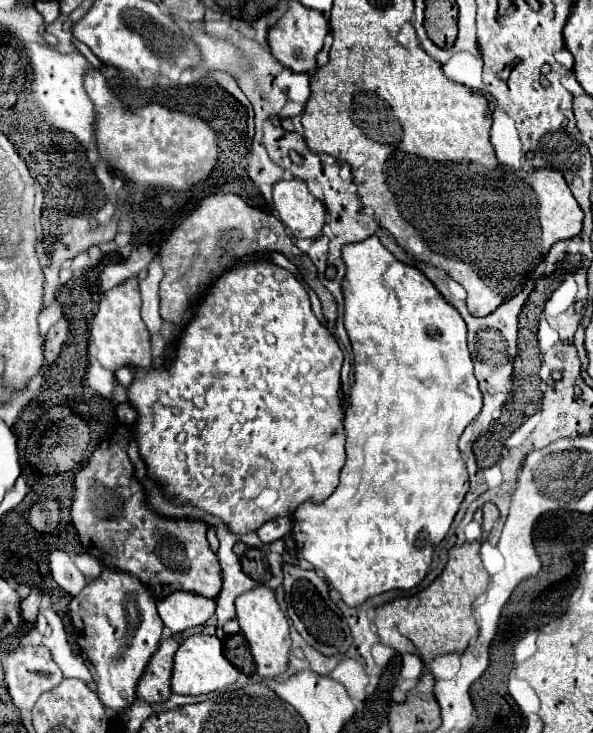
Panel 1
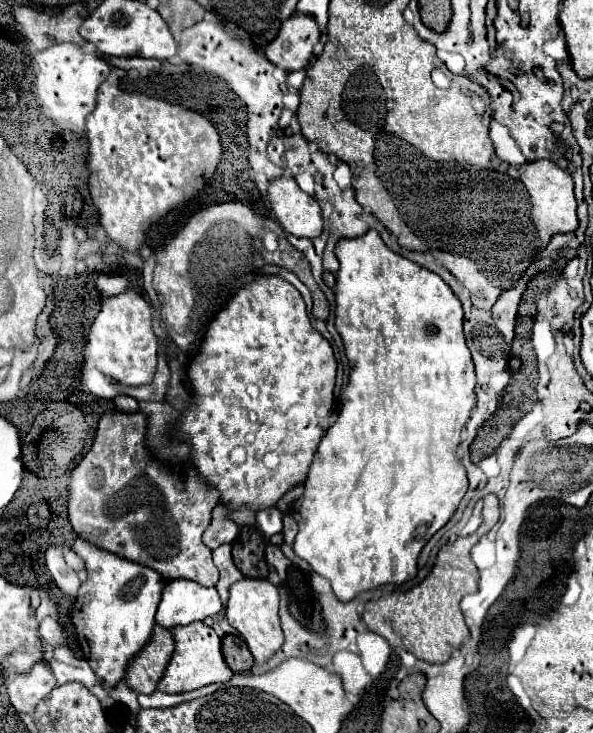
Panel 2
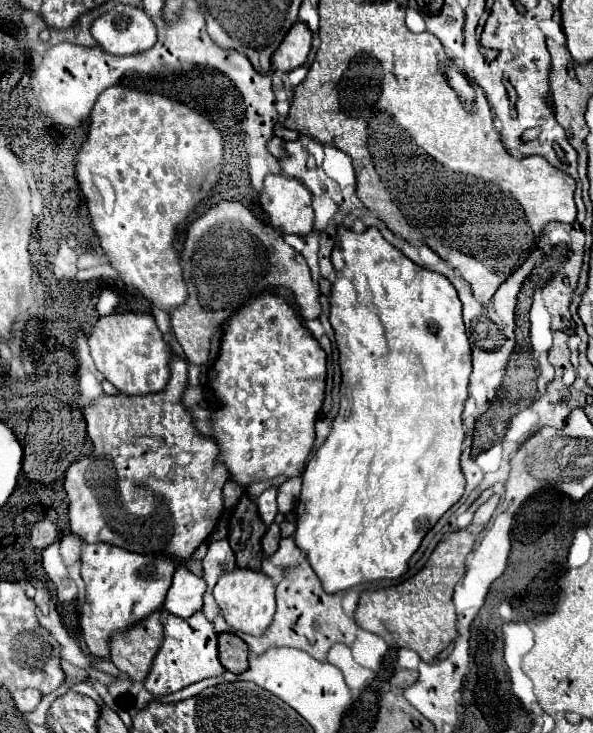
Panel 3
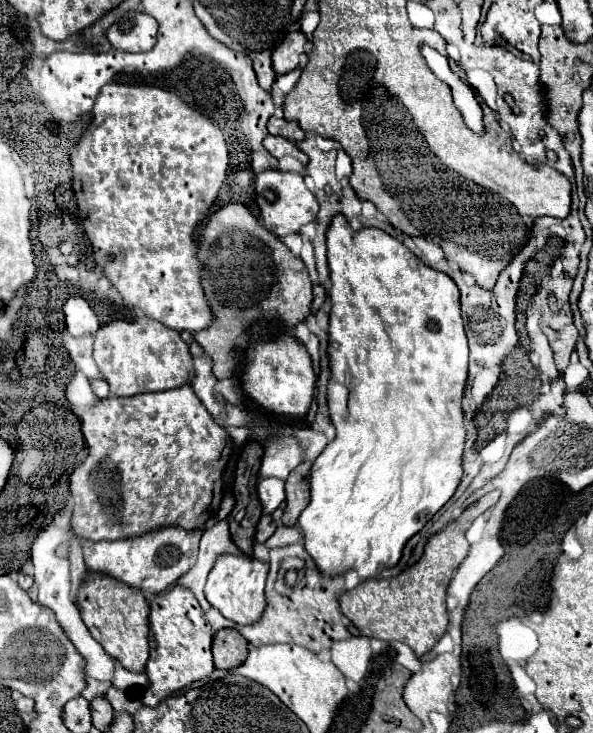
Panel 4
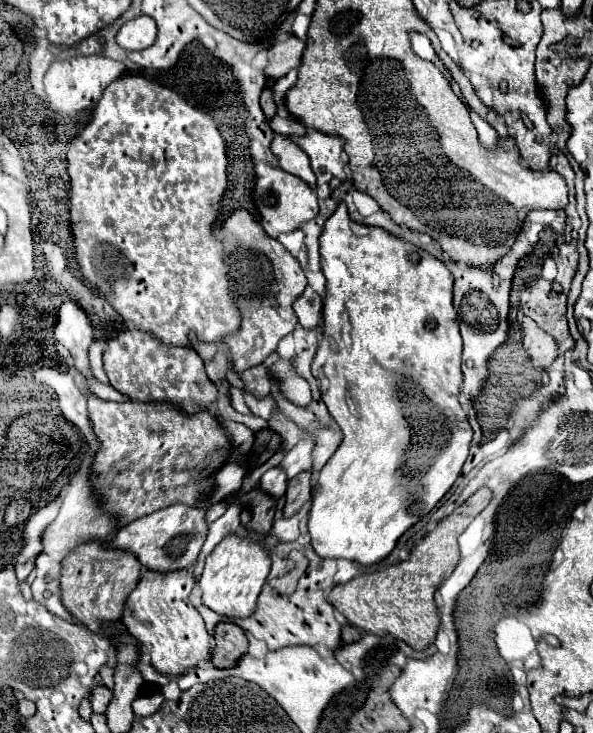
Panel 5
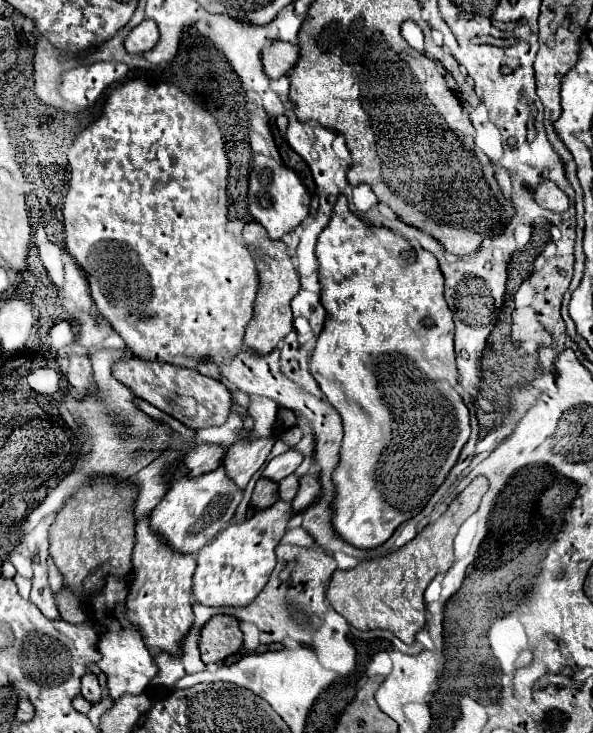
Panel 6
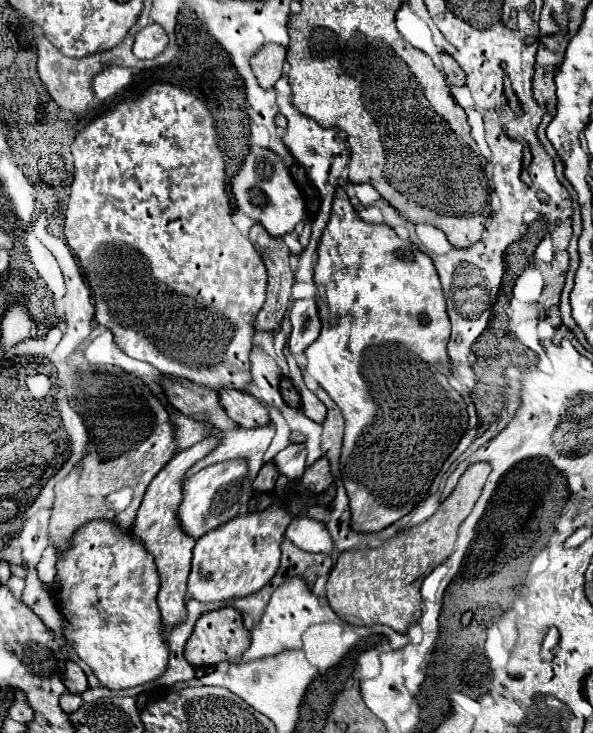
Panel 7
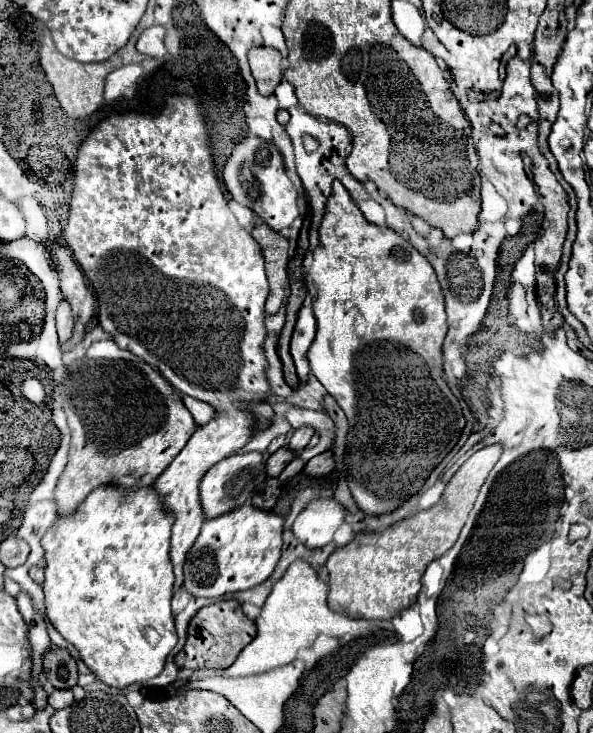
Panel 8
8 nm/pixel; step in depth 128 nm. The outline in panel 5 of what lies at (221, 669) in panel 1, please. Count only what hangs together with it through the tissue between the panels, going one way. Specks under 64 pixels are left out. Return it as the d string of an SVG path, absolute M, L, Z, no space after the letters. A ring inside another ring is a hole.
M190 570L178 572L144 572L136 590L130 594L124 610L124 626L134 638L138 638L150 652L152 666L166 676L182 676L194 670L200 662L210 660L210 636L204 628L204 620L190 604L190 592L194 588L194 576ZM152 694L152 696L146 696L146 698L136 698L132 708L134 708L136 716L150 716L162 706L162 702L164 702L162 694Z

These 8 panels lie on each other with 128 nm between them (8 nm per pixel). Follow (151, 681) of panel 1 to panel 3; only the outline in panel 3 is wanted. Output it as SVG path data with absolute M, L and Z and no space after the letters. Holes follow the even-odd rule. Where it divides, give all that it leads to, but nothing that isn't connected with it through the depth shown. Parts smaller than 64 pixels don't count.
M154 612L130 630L114 634L110 642L112 664L130 680L144 682L162 644L162 632L164 626L160 622L160 612Z

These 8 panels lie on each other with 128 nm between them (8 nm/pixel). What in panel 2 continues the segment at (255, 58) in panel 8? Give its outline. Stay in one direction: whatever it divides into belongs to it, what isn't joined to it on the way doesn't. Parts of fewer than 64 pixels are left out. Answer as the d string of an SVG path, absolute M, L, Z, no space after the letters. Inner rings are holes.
M294 12L290 20L282 22L278 36L266 46L266 56L272 64L292 72L306 68L314 46L320 40L318 24L312 16Z

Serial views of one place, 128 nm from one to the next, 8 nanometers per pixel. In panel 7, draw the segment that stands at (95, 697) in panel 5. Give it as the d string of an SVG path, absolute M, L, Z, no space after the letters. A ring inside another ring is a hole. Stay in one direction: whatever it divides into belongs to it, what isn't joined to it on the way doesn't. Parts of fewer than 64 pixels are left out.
M76 662L66 664L66 672L64 672L62 680L64 680L64 684L68 686L68 690L72 694L82 694L82 692L88 690L88 678L86 678L84 670Z

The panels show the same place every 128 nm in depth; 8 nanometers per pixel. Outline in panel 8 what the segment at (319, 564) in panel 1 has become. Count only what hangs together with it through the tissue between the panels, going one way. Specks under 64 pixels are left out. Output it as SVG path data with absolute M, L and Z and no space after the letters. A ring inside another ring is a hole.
M334 180L332 196L328 198L326 214L324 214L324 220L322 220L318 232L320 232L320 244L314 250L314 262L312 262L312 268L310 268L308 278L306 278L308 280L308 292L312 296L312 310L314 310L314 316L318 320L318 332L316 332L316 338L314 338L314 342L310 346L310 352L308 352L310 370L320 380L320 384L328 390L328 394L334 396L334 400L346 412L348 422L350 422L344 462L346 462L346 482L350 486L352 498L354 498L354 502L358 504L358 508L364 514L382 516L382 514L394 512L400 504L404 504L408 498L412 498L424 486L430 472L456 446L456 442L460 438L460 432L462 432L462 428L466 424L462 406L460 406L458 398L452 394L452 390L448 388L448 384L444 380L442 342L444 342L446 332L448 332L446 312L444 312L444 294L442 294L440 282L436 280L436 272L430 266L430 262L408 240L402 240L392 228L370 224L364 218L364 214L358 210L358 206L352 202L348 190L342 186L340 180Z

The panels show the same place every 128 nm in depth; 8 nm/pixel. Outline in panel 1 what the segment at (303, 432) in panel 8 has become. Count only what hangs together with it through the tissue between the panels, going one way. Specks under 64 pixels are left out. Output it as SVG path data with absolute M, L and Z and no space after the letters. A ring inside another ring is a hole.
M272 518L262 528L258 528L258 536L264 544L272 544L274 540L286 536L290 532L290 528L292 528L290 518Z

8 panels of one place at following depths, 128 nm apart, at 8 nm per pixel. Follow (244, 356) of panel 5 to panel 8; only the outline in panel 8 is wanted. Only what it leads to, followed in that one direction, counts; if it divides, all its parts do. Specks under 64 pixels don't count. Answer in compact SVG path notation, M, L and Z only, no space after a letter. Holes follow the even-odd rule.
M258 224L252 230L254 240L262 246L262 254L266 260L266 274L268 274L268 282L270 282L270 294L266 300L266 316L276 314L286 298L288 298L288 240L274 232L270 226L266 224Z

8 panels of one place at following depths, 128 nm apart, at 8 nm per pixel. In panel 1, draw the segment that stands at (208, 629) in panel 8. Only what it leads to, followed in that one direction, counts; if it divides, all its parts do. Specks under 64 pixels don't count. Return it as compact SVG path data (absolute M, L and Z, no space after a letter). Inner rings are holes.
M236 634L236 636L230 636L226 642L224 642L224 650L226 650L226 658L244 674L254 674L256 672L256 666L254 666L254 660L252 660L252 654L248 650L248 644L244 640L242 634Z

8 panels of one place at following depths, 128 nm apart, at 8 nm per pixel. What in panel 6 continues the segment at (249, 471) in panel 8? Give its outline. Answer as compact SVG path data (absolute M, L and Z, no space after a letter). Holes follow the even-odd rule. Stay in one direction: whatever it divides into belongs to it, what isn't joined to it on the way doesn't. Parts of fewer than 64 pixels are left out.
M218 466L214 472L208 472L204 476L182 476L176 484L172 484L170 492L166 492L162 502L150 512L148 524L150 530L162 536L174 552L194 554L230 524L240 500L242 490L234 484L226 470Z

